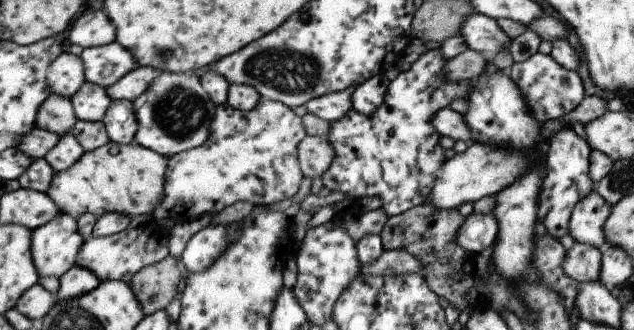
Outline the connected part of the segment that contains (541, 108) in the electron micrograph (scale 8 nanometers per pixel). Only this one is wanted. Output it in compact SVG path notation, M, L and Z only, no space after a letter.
M535 52L529 59L513 62L507 69L508 77L518 87L530 117L539 124L544 121L556 120L572 109L575 109L583 99L583 84L575 71L561 67L549 54Z

